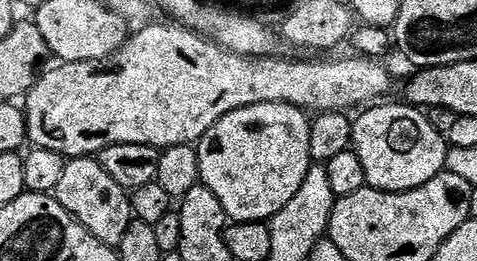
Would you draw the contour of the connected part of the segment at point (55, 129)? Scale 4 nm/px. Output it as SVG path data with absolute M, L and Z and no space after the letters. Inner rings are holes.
M150 22L145 26L139 27L142 29L140 29L139 32L135 34L135 36L133 33L133 35L131 35L129 39L127 39L125 46L123 46L120 50L116 50L115 52L113 52L106 60L89 60L88 62L76 62L75 64L67 64L65 62L62 62L57 65L59 68L52 69L53 67L51 67L49 70L43 71L41 75L39 75L38 81L36 81L32 86L32 90L30 91L30 93L28 93L28 95L24 97L24 111L26 114L26 135L28 137L29 143L33 145L35 149L43 148L44 150L48 151L55 151L56 154L60 154L65 158L90 158L95 154L102 152L108 146L116 146L117 144L143 144L144 146L152 146L153 148L157 148L159 150L165 150L170 147L180 146L181 144L194 146L197 145L198 141L201 140L202 135L206 133L208 129L210 129L210 127L213 126L214 123L219 120L219 118L221 118L221 116L228 115L232 110L247 108L250 104L291 104L292 106L296 106L297 108L305 110L307 113L321 114L323 112L346 112L347 110L351 110L350 108L359 107L358 109L361 109L363 106L373 105L375 102L389 97L386 95L388 95L390 92L390 72L385 68L385 63L369 59L361 54L355 55L353 57L355 60L326 60L323 62L323 64L318 61L321 60L318 58L310 58L314 60L282 60L283 58L277 58L275 56L263 56L261 58L255 58L253 56L237 56L236 54L232 54L231 52L225 52L222 48L218 47L218 45L215 44L213 40L207 40L205 36L200 36L197 32L191 32L189 28L181 27L173 22L165 22L166 24L154 23L155 22Z

